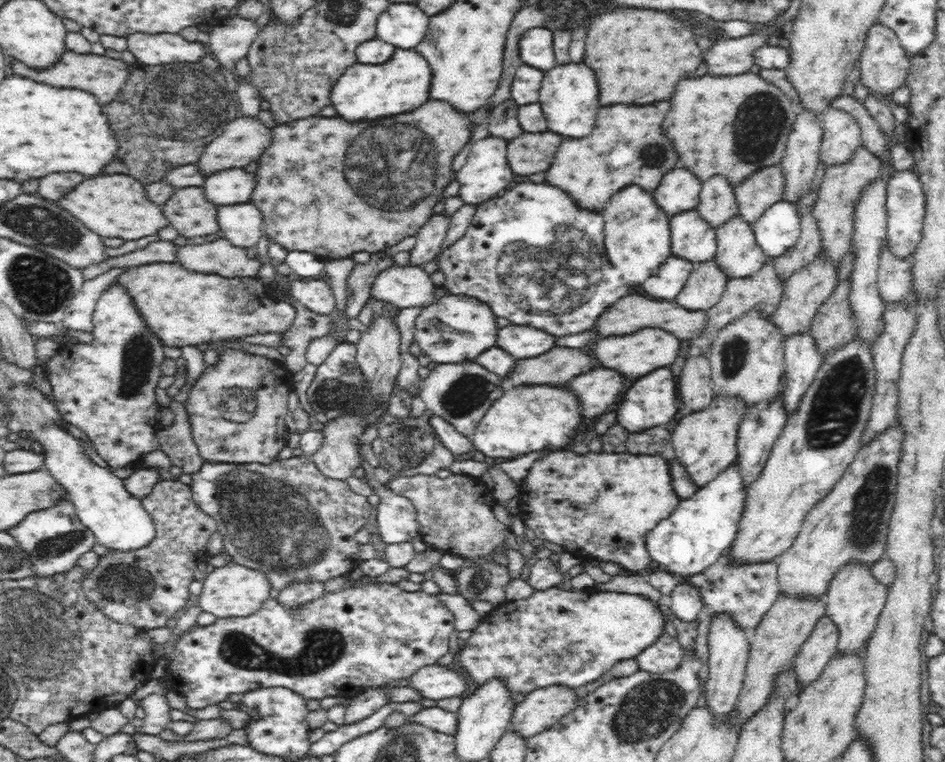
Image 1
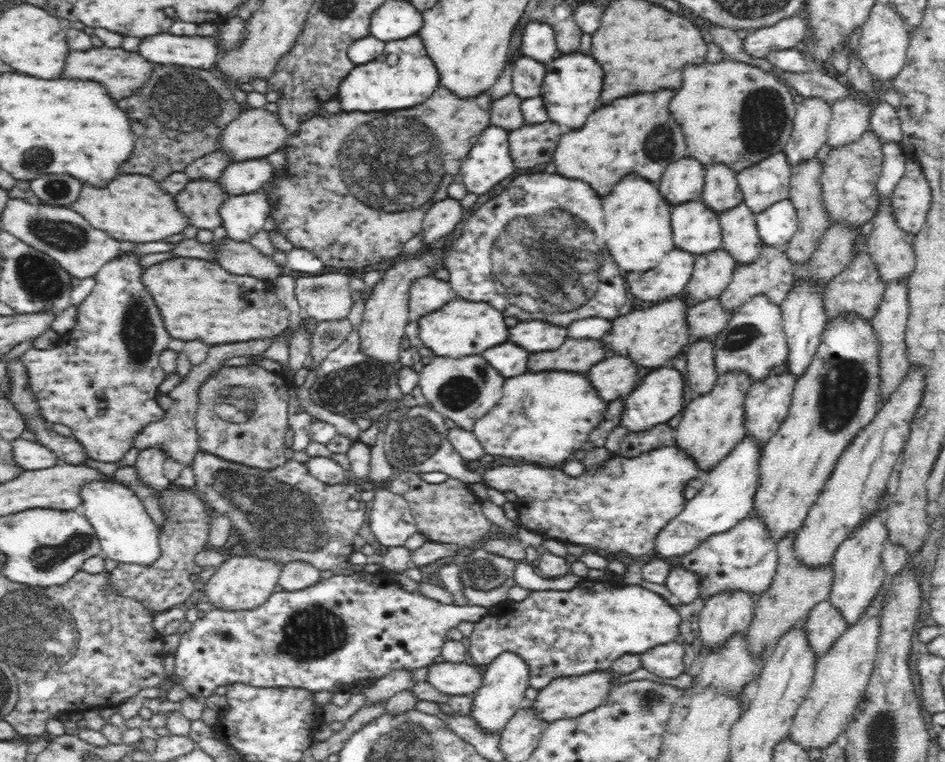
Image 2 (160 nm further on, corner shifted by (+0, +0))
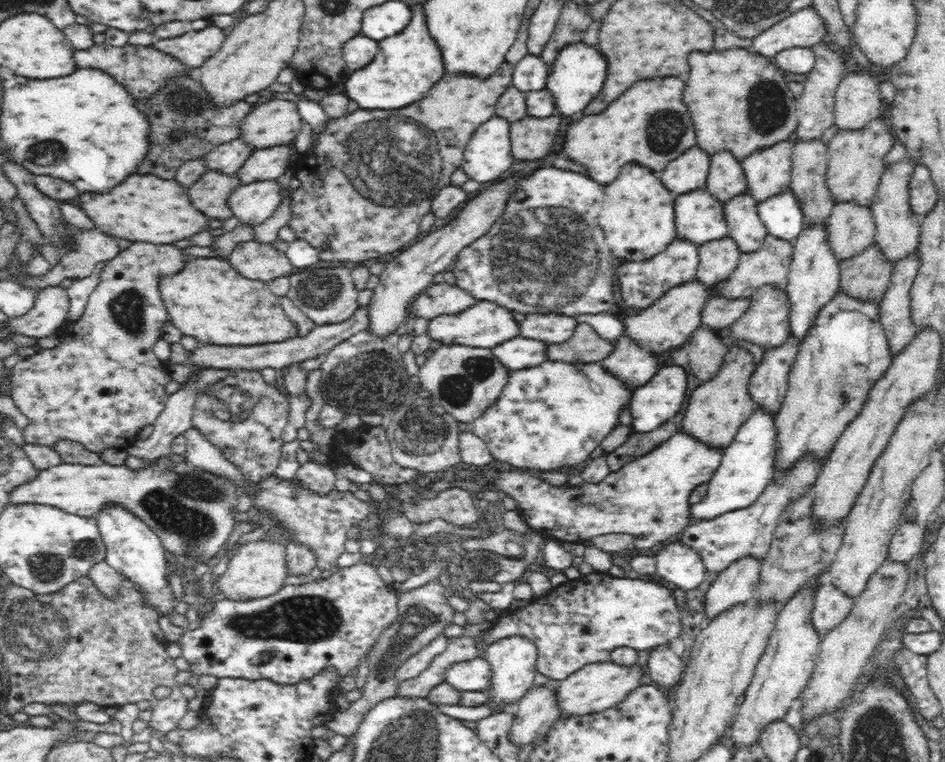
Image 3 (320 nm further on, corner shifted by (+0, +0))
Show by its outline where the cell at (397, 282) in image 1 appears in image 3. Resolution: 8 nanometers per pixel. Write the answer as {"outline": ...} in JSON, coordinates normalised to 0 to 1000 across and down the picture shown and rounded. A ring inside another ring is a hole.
{"outline":[[[456,371],[436,392],[441,415],[458,419],[466,413],[487,412],[505,394],[484,374]]]}

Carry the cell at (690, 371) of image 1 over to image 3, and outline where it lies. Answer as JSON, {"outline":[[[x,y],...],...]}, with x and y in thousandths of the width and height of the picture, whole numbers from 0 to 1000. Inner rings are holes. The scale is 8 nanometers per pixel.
{"outline":[[[743,424],[721,454],[728,462],[730,483],[741,499],[756,495],[766,475],[769,459],[762,436]]]}

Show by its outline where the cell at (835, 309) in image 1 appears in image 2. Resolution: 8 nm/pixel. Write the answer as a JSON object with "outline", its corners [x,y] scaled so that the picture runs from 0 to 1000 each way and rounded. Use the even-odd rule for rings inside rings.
{"outline":[[[919,331],[907,333],[905,343],[893,352],[889,360],[872,375],[871,395],[874,406],[875,420],[887,415],[887,412],[897,412],[903,409],[911,415],[914,420],[921,420],[934,395],[934,386],[939,373],[932,367],[928,349],[924,345]]]}

